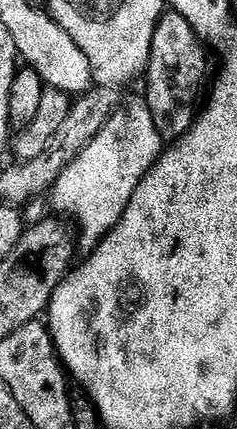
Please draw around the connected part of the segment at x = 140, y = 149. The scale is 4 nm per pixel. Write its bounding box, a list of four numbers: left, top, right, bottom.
[50,99,161,246]

